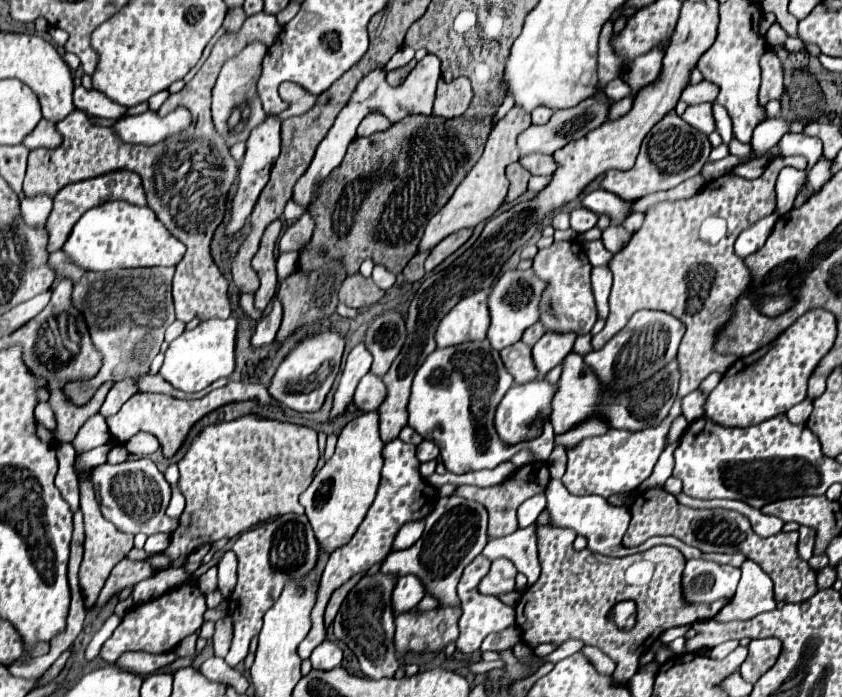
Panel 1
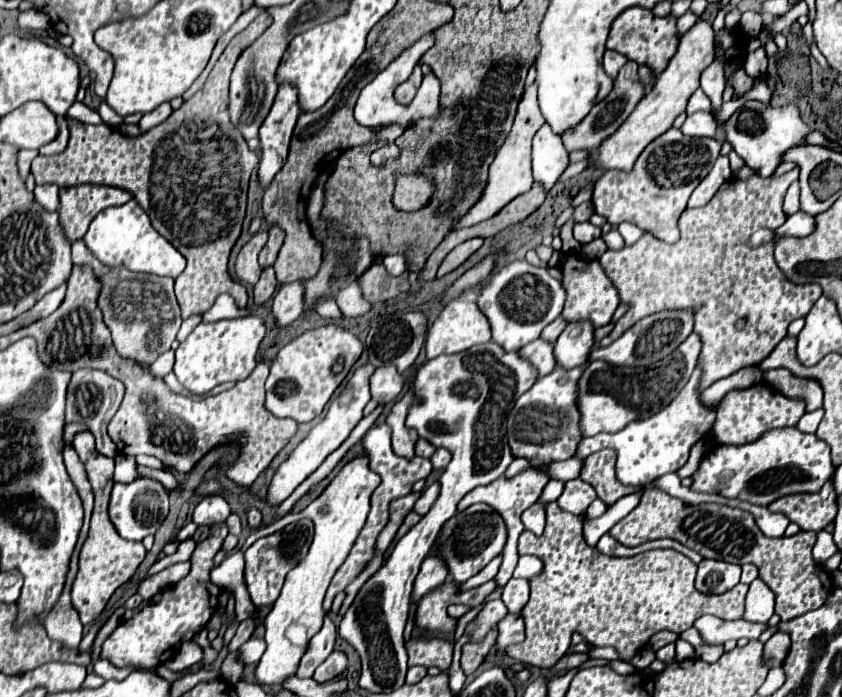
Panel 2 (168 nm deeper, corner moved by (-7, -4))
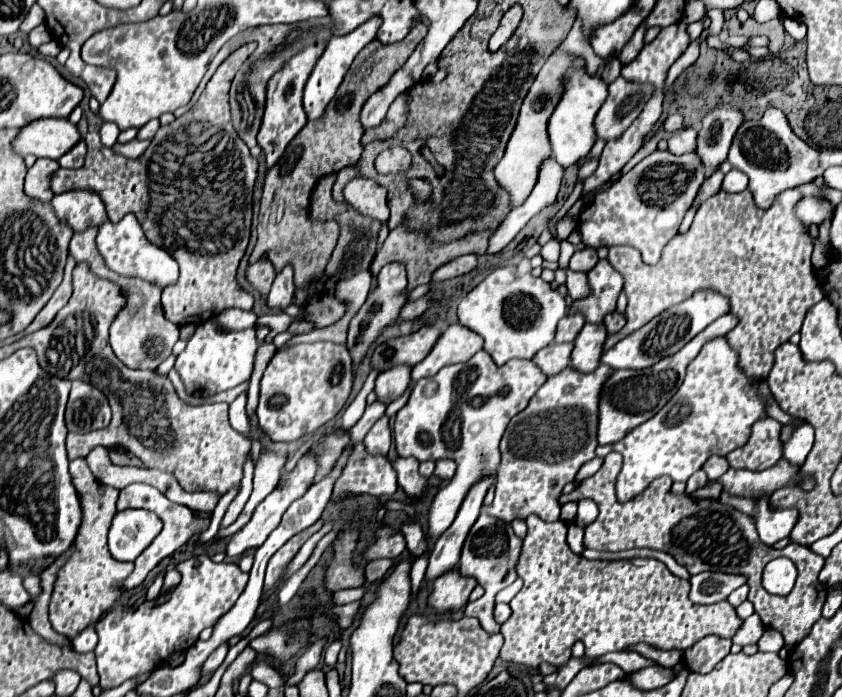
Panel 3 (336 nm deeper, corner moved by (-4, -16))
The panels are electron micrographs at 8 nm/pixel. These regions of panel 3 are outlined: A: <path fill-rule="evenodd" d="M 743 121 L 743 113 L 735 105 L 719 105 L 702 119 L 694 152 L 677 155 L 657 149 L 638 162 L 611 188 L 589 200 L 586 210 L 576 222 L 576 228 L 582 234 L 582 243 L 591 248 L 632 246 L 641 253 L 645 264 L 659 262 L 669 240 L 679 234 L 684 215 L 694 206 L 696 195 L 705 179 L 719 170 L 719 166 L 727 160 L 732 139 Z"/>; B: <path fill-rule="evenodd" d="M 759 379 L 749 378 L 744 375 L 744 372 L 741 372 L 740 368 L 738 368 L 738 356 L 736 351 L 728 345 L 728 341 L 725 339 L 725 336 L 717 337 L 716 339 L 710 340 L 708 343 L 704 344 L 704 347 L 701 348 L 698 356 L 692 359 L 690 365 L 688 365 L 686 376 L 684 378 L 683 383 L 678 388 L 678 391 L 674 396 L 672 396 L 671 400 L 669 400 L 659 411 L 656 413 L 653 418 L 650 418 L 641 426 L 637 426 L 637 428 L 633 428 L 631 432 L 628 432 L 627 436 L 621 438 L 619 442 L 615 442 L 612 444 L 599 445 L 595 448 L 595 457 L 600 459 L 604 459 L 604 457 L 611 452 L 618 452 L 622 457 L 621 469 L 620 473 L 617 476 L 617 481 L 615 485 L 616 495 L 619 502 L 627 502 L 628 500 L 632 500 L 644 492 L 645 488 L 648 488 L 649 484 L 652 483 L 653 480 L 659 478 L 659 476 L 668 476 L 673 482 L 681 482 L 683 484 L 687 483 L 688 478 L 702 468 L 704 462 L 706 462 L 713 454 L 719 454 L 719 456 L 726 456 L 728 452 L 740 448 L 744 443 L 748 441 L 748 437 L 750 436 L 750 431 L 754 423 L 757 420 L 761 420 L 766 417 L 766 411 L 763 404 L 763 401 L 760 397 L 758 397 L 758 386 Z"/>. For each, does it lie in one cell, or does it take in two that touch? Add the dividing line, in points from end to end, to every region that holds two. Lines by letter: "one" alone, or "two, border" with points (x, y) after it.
A: two, border (695, 150), (703, 165), (705, 178)
B: one

